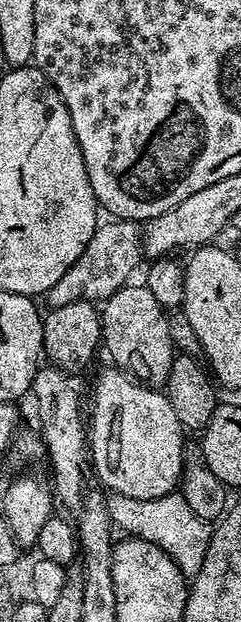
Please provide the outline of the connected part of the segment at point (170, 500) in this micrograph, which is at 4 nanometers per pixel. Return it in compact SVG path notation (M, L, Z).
M114 493L106 496L107 512L111 518L112 528L119 527L128 536L144 539L169 553L169 557L183 571L184 576L194 577L209 553L209 541L213 530L212 524L206 523L193 509L189 509L185 497L172 493L156 499L134 499Z

